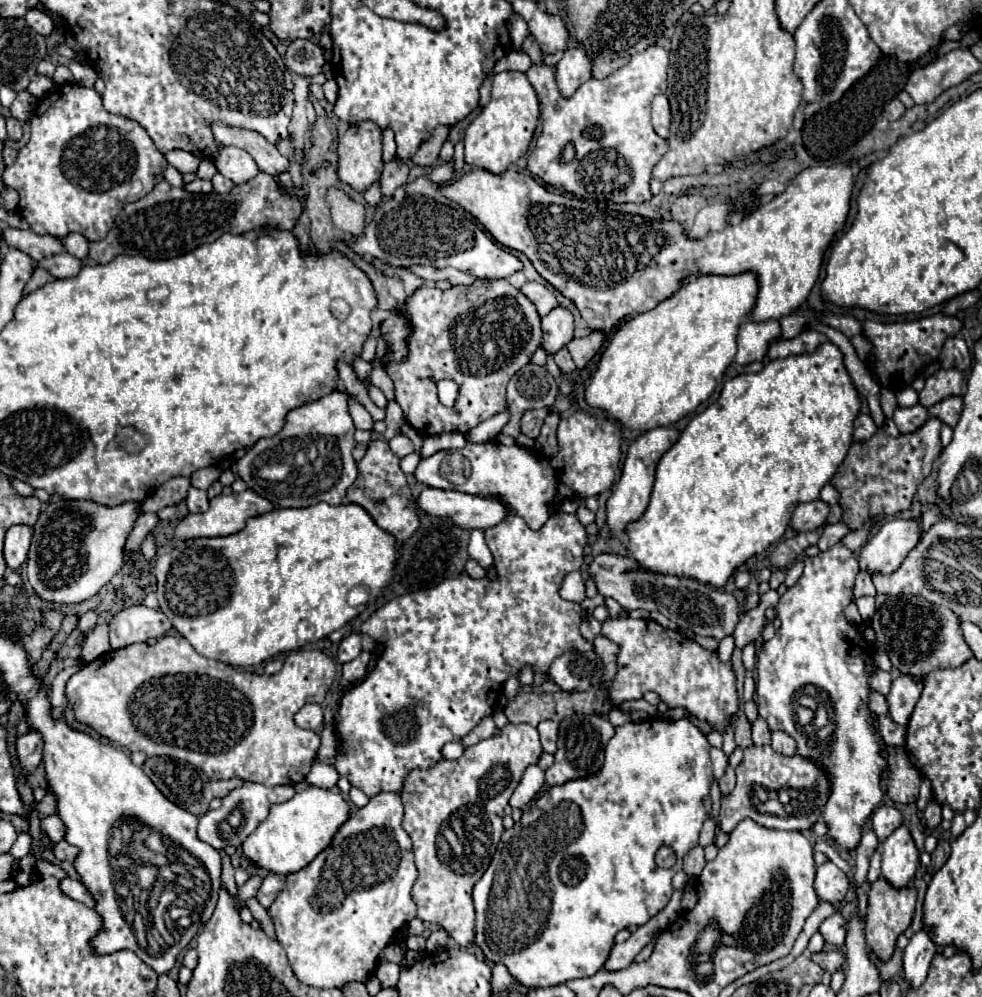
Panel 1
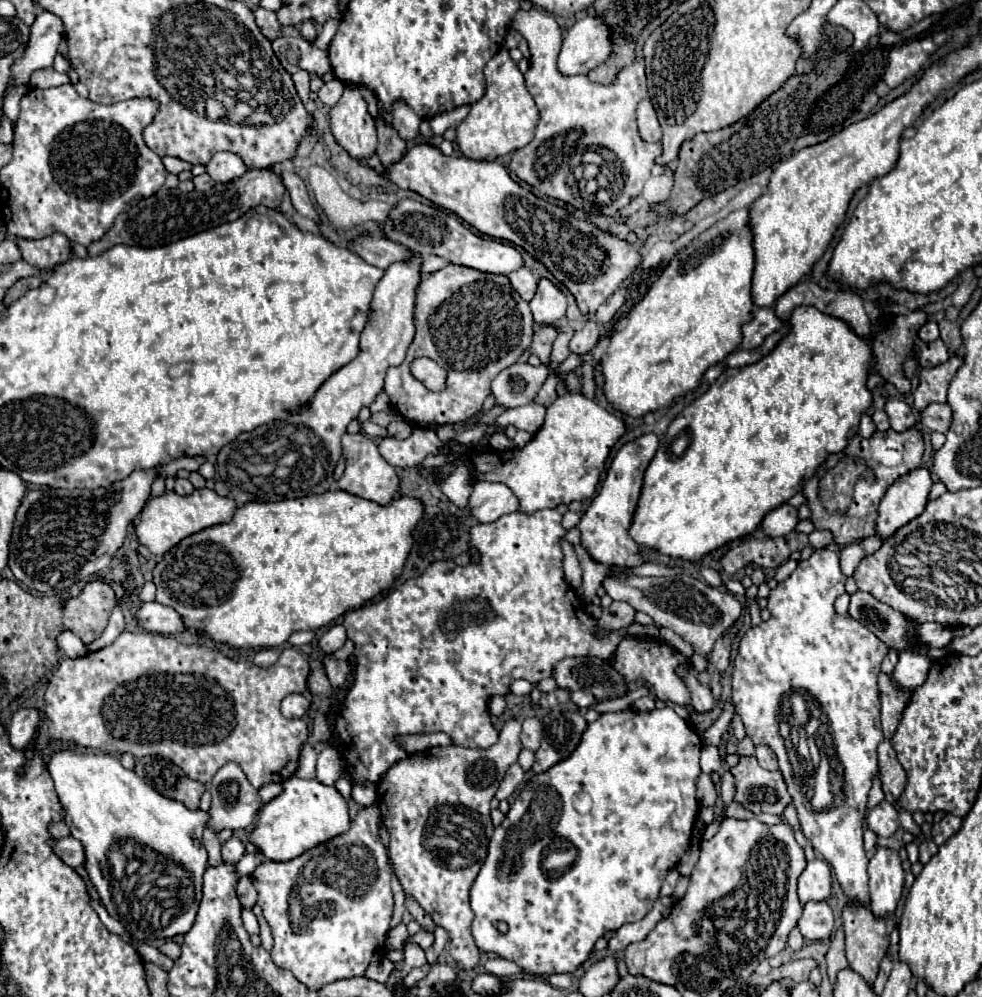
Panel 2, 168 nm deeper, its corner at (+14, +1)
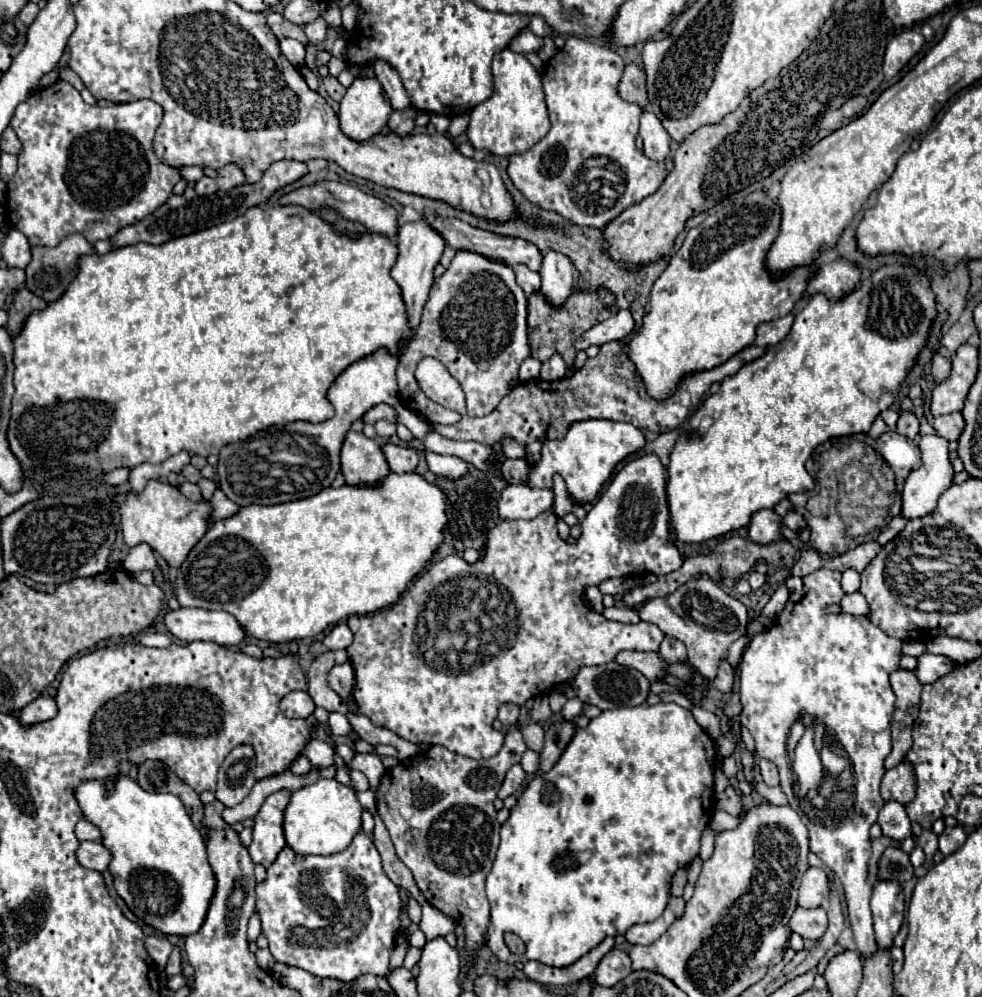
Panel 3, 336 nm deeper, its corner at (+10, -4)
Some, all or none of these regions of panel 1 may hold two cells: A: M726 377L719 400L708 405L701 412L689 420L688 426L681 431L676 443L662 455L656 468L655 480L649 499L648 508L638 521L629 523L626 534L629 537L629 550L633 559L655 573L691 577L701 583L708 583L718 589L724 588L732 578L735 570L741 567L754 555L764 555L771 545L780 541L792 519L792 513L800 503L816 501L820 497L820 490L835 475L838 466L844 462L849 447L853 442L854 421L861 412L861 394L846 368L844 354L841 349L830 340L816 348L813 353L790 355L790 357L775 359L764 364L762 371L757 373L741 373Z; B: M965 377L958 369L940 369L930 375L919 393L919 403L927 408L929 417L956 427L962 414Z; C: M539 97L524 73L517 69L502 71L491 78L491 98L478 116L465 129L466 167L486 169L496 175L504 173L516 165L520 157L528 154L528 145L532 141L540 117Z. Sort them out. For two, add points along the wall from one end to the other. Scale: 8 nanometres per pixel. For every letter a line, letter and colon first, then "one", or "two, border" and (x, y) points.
A: one
B: two, border (962, 396), (948, 396), (927, 408)
C: one

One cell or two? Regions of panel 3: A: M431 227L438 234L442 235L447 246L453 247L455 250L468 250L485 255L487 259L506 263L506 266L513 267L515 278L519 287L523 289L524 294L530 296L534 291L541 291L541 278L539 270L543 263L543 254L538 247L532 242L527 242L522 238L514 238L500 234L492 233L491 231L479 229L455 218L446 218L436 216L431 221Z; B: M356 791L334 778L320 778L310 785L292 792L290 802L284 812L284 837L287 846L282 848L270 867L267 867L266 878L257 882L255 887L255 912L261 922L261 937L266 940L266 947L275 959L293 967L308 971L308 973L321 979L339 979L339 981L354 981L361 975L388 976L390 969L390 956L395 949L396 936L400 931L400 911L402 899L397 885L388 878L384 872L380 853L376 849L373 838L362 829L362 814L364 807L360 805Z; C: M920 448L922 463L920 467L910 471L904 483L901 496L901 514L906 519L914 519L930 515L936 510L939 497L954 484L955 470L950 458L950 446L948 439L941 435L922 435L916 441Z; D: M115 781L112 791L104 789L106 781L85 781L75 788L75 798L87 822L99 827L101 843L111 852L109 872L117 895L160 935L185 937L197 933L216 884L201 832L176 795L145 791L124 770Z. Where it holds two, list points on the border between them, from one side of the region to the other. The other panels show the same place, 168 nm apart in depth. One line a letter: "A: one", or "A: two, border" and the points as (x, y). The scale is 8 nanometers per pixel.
A: two, border (513, 268), (519, 262), (522, 262), (538, 272)
B: two, border (362, 829), (342, 850), (333, 854), (299, 854), (287, 846)
C: one
D: one

